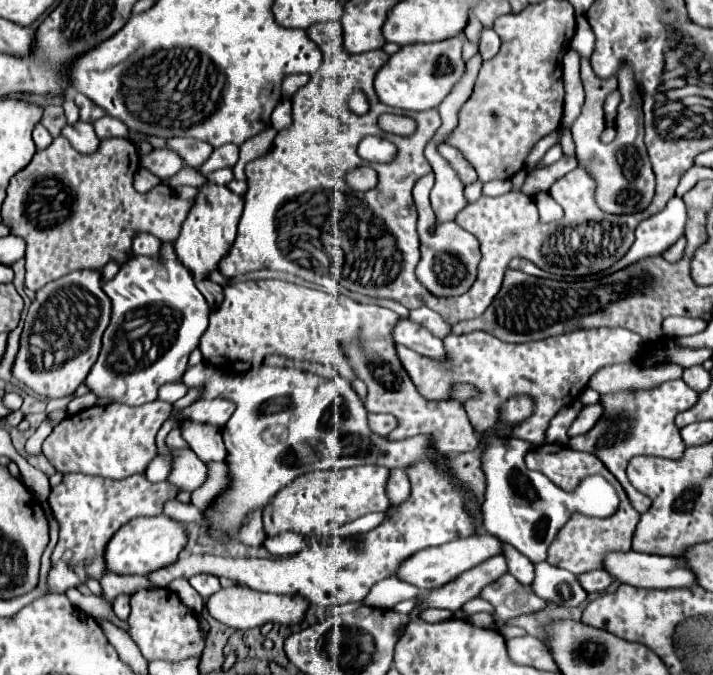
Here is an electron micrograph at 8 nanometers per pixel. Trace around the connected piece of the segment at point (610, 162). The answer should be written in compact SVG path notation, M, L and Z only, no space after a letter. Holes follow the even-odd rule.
M582 58L582 85L586 92L586 102L582 106L582 114L572 124L572 138L576 147L576 156L579 160L579 167L586 168L594 180L596 180L596 204L600 210L608 214L634 214L648 208L654 196L654 174L648 160L648 152L644 146L644 118L643 100L638 94L638 88L634 86L634 74L630 66L622 66L622 70L615 76L608 79L601 79L594 74L594 70L588 58ZM616 90L622 92L622 104L618 106L616 118L616 130L618 136L612 144L602 144L600 134L605 129L603 105L610 92ZM638 94L638 108L636 98ZM580 134L580 138L578 138Z

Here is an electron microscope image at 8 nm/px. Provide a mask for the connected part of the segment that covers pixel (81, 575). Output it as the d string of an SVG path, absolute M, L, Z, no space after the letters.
M68 472L62 482L52 488L48 504L60 524L60 538L52 552L52 568L48 574L50 592L62 594L68 588L84 584L88 578L100 580L106 574L106 544L110 538L136 516L156 516L168 500L178 496L178 488L170 482L150 482L144 474L122 480L86 476Z

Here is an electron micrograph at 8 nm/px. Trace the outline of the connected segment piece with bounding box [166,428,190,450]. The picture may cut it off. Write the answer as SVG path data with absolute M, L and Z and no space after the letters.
M174 428L172 432L170 432L170 436L168 436L170 440L166 440L166 446L168 448L172 448L172 450L182 450L182 448L190 448L186 442L184 442L184 438L182 438L182 434L180 434L180 430L178 428Z

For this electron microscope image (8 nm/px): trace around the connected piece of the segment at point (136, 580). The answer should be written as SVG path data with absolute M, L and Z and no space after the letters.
M110 572L100 580L100 584L108 602L112 602L118 594L134 594L142 588L154 588L154 584L150 584L144 576L116 576Z

